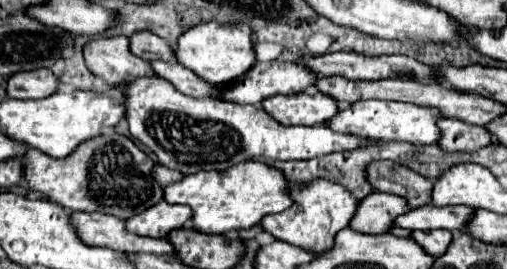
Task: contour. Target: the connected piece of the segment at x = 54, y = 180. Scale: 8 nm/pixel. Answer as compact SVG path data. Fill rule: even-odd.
M105 132L97 138L89 138L81 142L69 158L59 160L29 148L23 162L23 178L29 188L73 212L105 212L125 220L151 208L163 198L163 188L151 178L153 160L127 136L117 132Z

